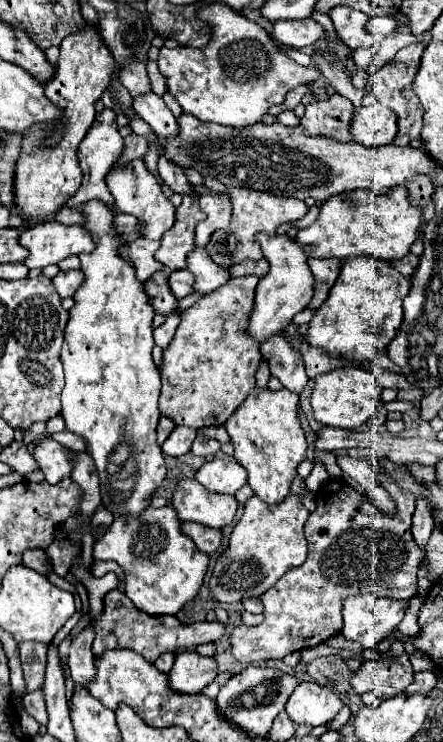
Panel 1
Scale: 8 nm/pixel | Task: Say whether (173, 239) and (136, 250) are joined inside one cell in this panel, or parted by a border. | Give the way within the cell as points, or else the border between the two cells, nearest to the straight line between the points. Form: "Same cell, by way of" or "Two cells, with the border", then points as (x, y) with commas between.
Two cells, with the border (160, 241), (160, 247), (159, 249), (157, 249), (157, 252), (155, 253), (155, 259), (157, 259), (159, 263), (162, 263), (165, 269)

